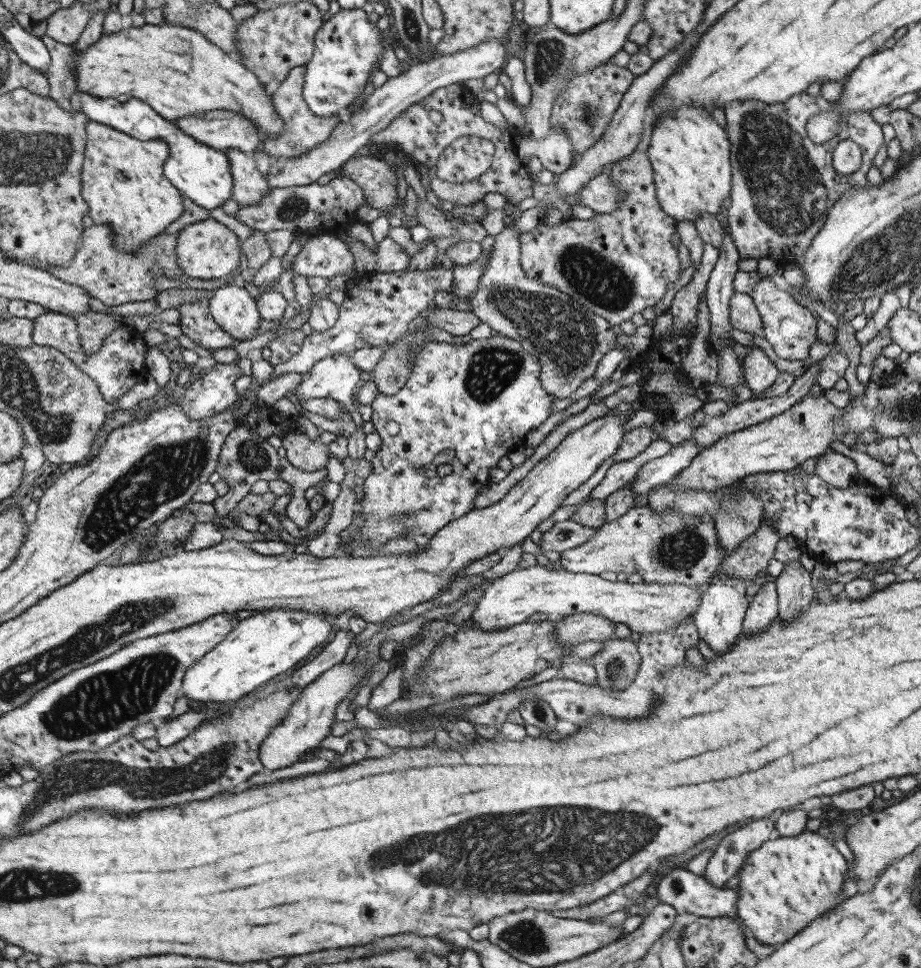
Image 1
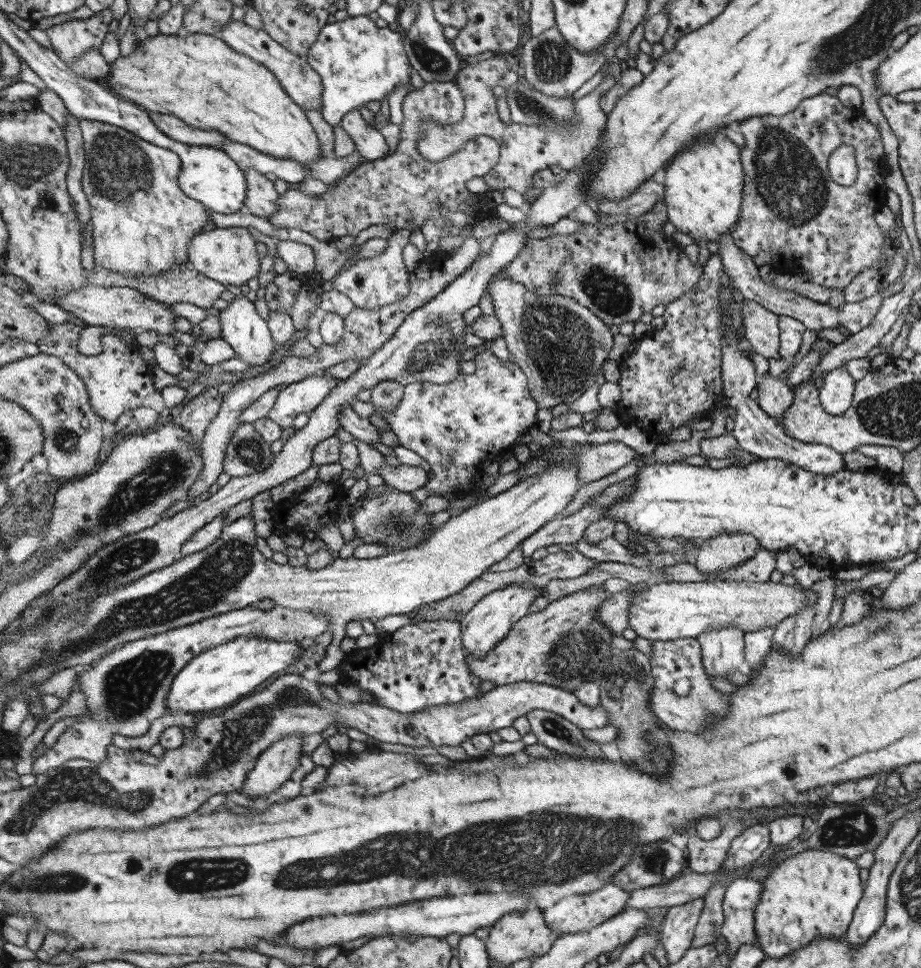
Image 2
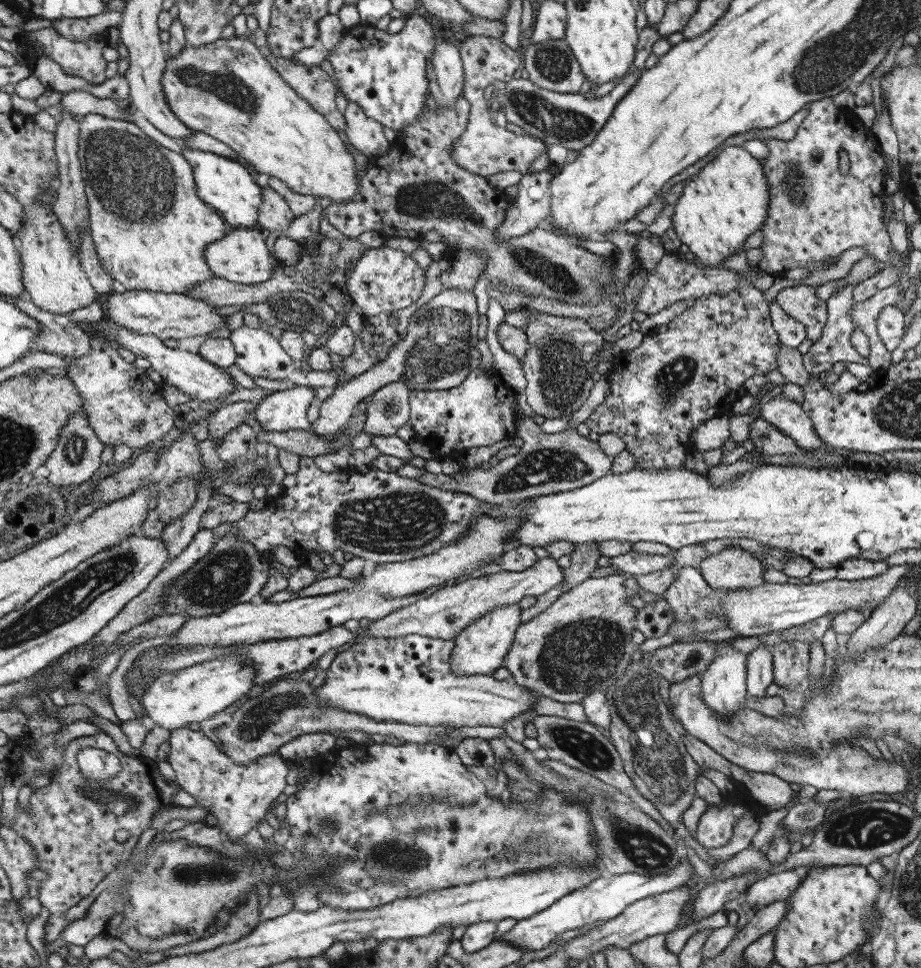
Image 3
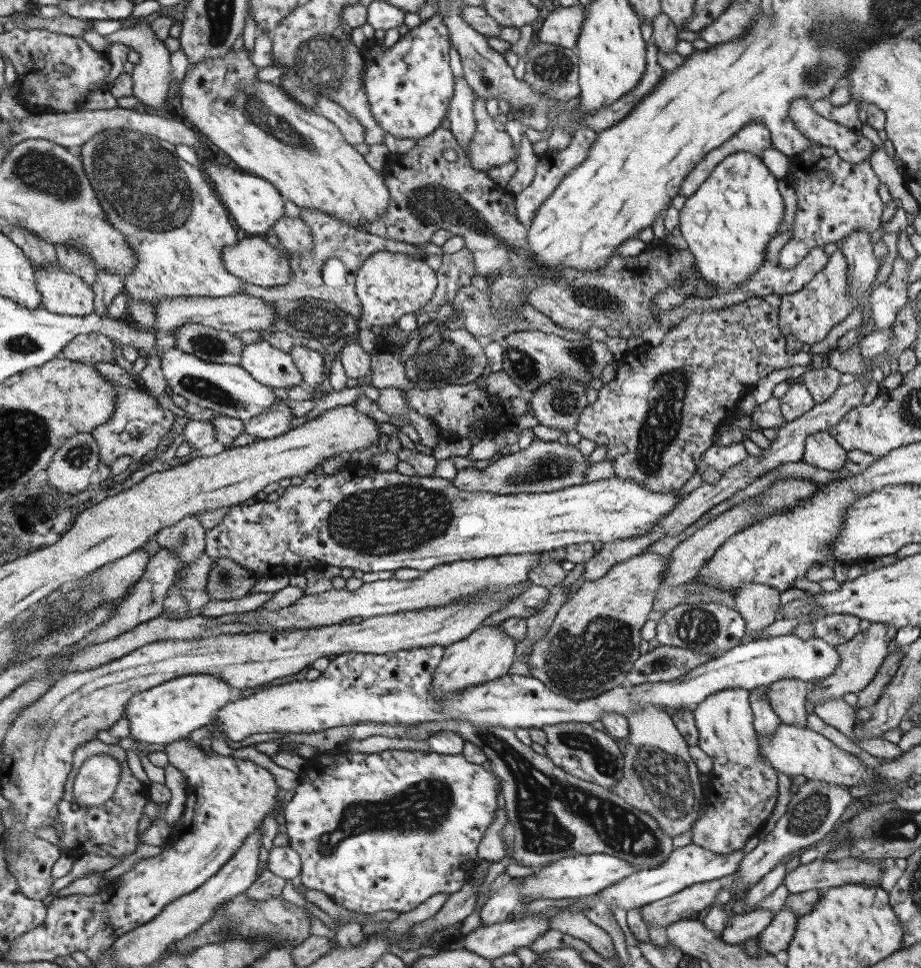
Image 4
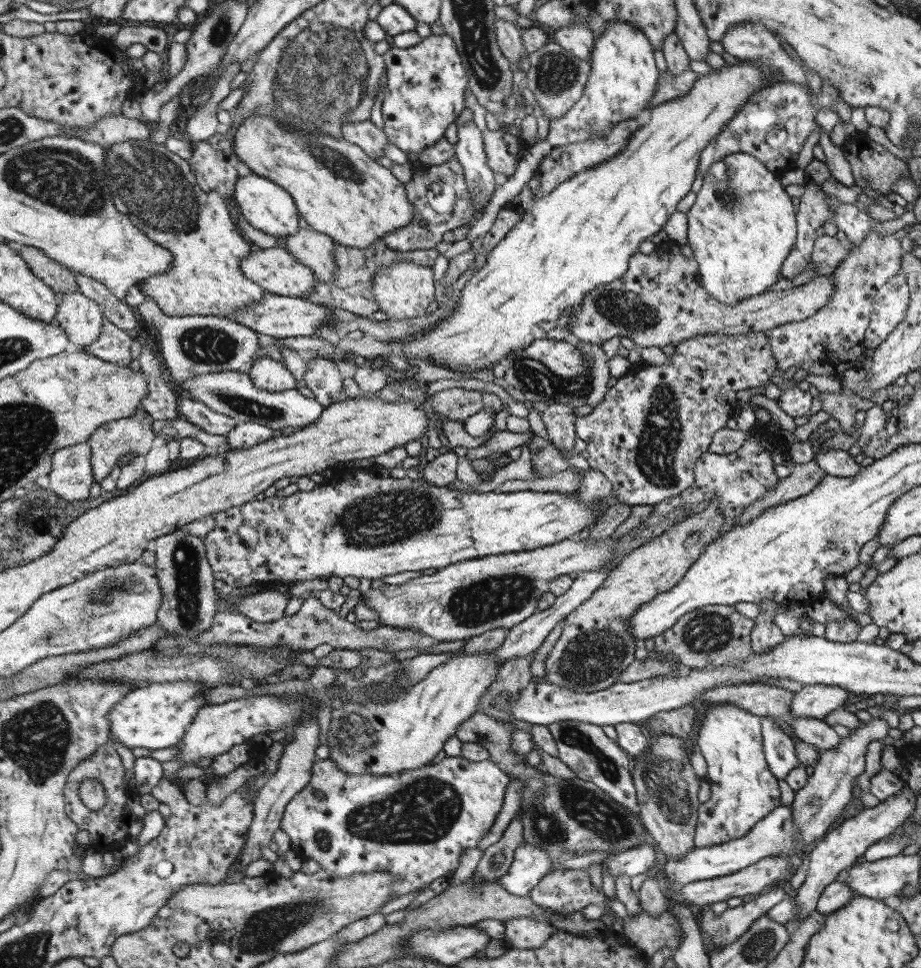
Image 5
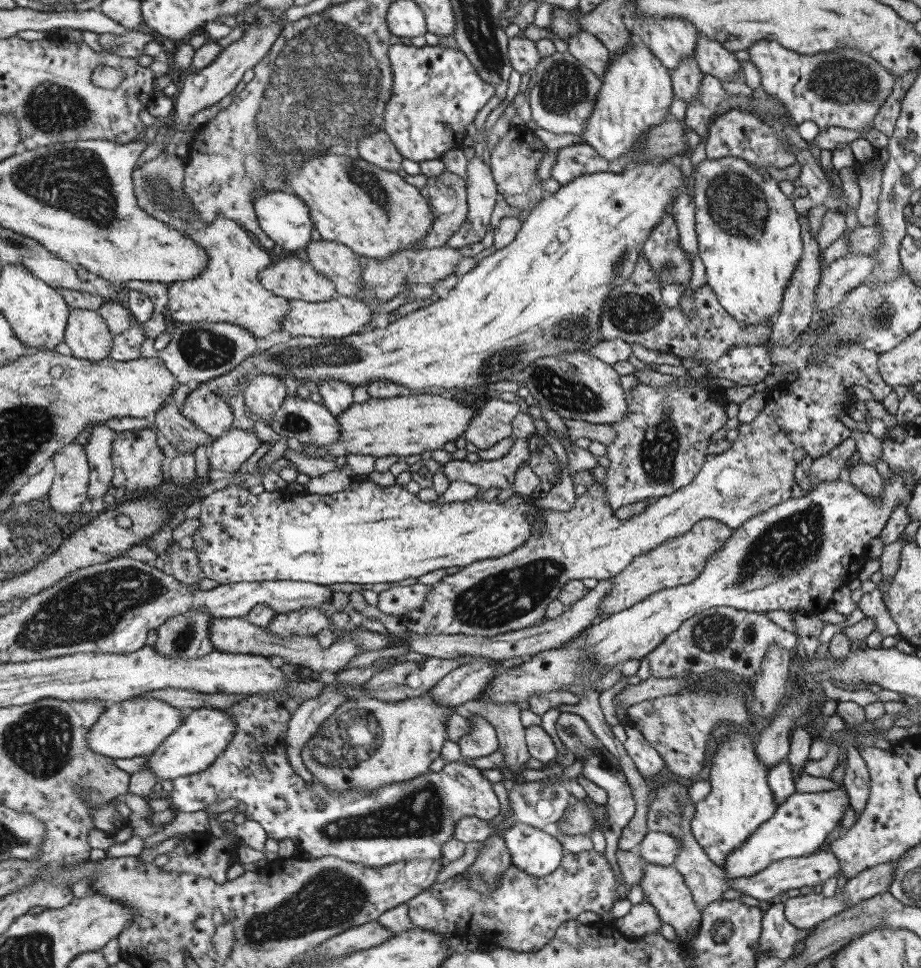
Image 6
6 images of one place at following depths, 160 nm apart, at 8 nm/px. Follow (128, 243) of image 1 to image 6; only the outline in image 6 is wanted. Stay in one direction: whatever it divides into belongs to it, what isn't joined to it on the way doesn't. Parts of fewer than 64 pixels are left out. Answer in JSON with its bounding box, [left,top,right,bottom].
[132,152,288,338]

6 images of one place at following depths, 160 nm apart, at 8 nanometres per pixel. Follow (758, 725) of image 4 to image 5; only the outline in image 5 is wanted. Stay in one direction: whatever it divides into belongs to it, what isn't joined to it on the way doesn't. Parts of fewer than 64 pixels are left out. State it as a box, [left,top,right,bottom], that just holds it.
[761,717,798,780]

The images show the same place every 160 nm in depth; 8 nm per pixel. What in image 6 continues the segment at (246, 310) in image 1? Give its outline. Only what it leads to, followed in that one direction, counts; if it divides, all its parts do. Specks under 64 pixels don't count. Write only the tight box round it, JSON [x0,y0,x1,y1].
[243,373,285,424]

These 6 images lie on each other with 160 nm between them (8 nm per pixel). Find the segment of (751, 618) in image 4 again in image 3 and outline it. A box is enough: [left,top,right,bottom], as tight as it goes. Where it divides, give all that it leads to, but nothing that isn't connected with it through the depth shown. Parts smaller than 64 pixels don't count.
[698,546,764,592]

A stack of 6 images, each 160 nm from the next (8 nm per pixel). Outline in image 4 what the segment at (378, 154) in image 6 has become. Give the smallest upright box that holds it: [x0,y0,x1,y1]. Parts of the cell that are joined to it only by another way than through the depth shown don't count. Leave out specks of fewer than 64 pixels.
[315,95,364,145]

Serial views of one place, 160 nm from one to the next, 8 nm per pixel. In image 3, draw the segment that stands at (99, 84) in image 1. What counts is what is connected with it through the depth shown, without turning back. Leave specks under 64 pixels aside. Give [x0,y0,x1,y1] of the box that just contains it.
[160,36,358,204]

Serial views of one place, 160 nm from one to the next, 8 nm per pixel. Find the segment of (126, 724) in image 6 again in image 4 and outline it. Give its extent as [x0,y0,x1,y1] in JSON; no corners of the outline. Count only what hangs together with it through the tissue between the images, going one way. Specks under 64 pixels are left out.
[123,673,229,745]

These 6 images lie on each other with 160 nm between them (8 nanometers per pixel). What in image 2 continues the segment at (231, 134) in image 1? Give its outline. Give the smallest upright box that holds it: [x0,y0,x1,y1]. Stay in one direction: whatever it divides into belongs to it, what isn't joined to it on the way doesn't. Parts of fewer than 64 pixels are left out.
[147,110,229,149]

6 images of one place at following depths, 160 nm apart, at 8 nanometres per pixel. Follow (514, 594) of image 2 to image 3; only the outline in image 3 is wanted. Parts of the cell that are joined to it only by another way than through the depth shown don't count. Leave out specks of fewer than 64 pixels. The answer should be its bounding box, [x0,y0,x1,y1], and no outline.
[450,603,520,675]

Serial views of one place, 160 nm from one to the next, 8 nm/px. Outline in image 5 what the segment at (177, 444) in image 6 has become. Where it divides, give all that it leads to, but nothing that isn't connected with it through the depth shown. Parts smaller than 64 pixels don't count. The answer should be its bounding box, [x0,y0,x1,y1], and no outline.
[139,352,178,420]

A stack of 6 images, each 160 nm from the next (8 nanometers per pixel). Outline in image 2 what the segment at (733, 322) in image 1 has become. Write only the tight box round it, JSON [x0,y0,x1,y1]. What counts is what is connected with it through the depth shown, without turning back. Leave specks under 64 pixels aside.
[740,299,782,360]

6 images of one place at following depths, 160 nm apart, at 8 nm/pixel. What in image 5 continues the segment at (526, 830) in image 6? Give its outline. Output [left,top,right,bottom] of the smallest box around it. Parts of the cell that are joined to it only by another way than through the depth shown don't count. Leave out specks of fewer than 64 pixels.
[498,842,552,896]

